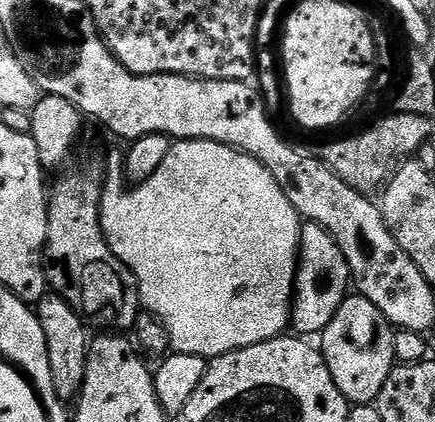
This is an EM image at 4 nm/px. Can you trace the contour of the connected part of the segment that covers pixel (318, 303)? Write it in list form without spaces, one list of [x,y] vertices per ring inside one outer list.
[[[304,224],[299,234],[299,256],[295,271],[295,296],[291,302],[290,328],[299,335],[322,334],[349,296],[347,288],[352,288],[352,285],[349,263],[341,247],[337,247],[337,243],[331,238],[331,234],[322,225]]]

